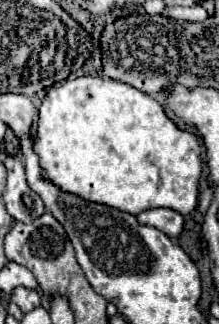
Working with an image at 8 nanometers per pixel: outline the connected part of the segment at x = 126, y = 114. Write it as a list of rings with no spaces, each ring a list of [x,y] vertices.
[[[82,75],[52,85],[40,105],[34,131],[34,153],[40,157],[42,179],[84,201],[102,203],[130,215],[154,207],[168,207],[188,215],[198,203],[198,181],[202,175],[202,147],[198,139],[192,133],[178,129],[166,117],[162,105],[150,95],[110,77]]]

